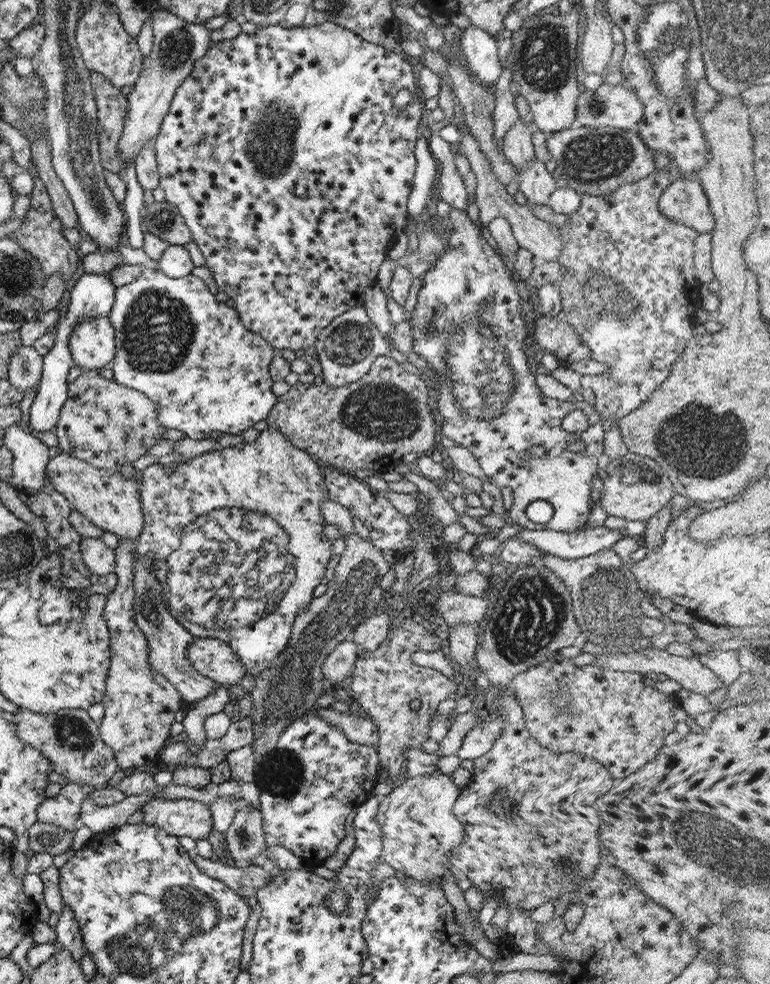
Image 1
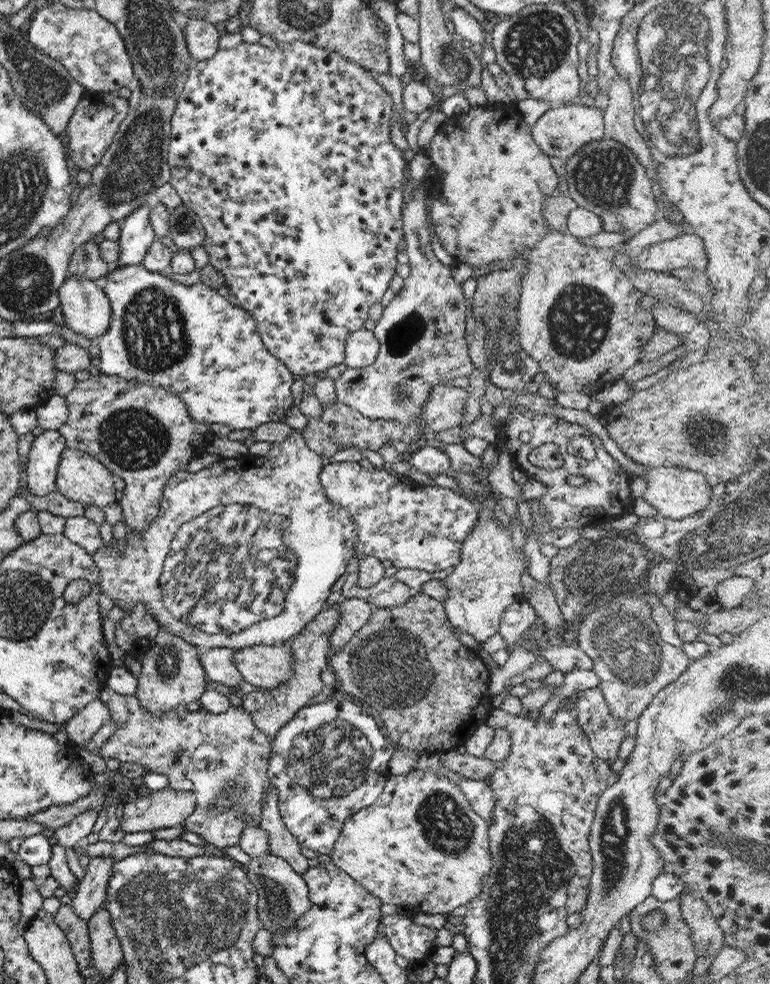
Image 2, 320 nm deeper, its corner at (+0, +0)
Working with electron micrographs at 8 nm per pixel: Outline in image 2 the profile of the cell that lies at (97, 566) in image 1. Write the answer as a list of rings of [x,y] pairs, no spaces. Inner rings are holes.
[[[74,516],[64,519],[64,529],[62,532],[73,544],[80,546],[87,551],[90,556],[103,546],[99,527],[86,517]]]

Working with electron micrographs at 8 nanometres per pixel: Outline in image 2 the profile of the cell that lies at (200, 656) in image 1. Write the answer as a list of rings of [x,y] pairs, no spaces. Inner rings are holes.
[[[283,642],[237,648],[232,659],[242,680],[263,690],[279,687],[293,675],[294,654]]]

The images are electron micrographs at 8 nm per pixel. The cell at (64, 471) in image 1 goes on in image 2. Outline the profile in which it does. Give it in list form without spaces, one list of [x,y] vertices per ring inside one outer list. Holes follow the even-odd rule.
[[[65,448],[59,455],[54,483],[67,500],[102,509],[116,502],[114,480],[111,472],[86,452]]]

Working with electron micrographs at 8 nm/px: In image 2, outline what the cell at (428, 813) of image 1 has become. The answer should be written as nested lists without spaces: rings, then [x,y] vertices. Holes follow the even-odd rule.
[[[414,769],[405,775],[389,775],[375,802],[345,820],[329,854],[330,862],[383,904],[407,908],[411,914],[448,915],[481,892],[482,881],[491,870],[487,826],[471,811],[462,790],[443,773]]]

